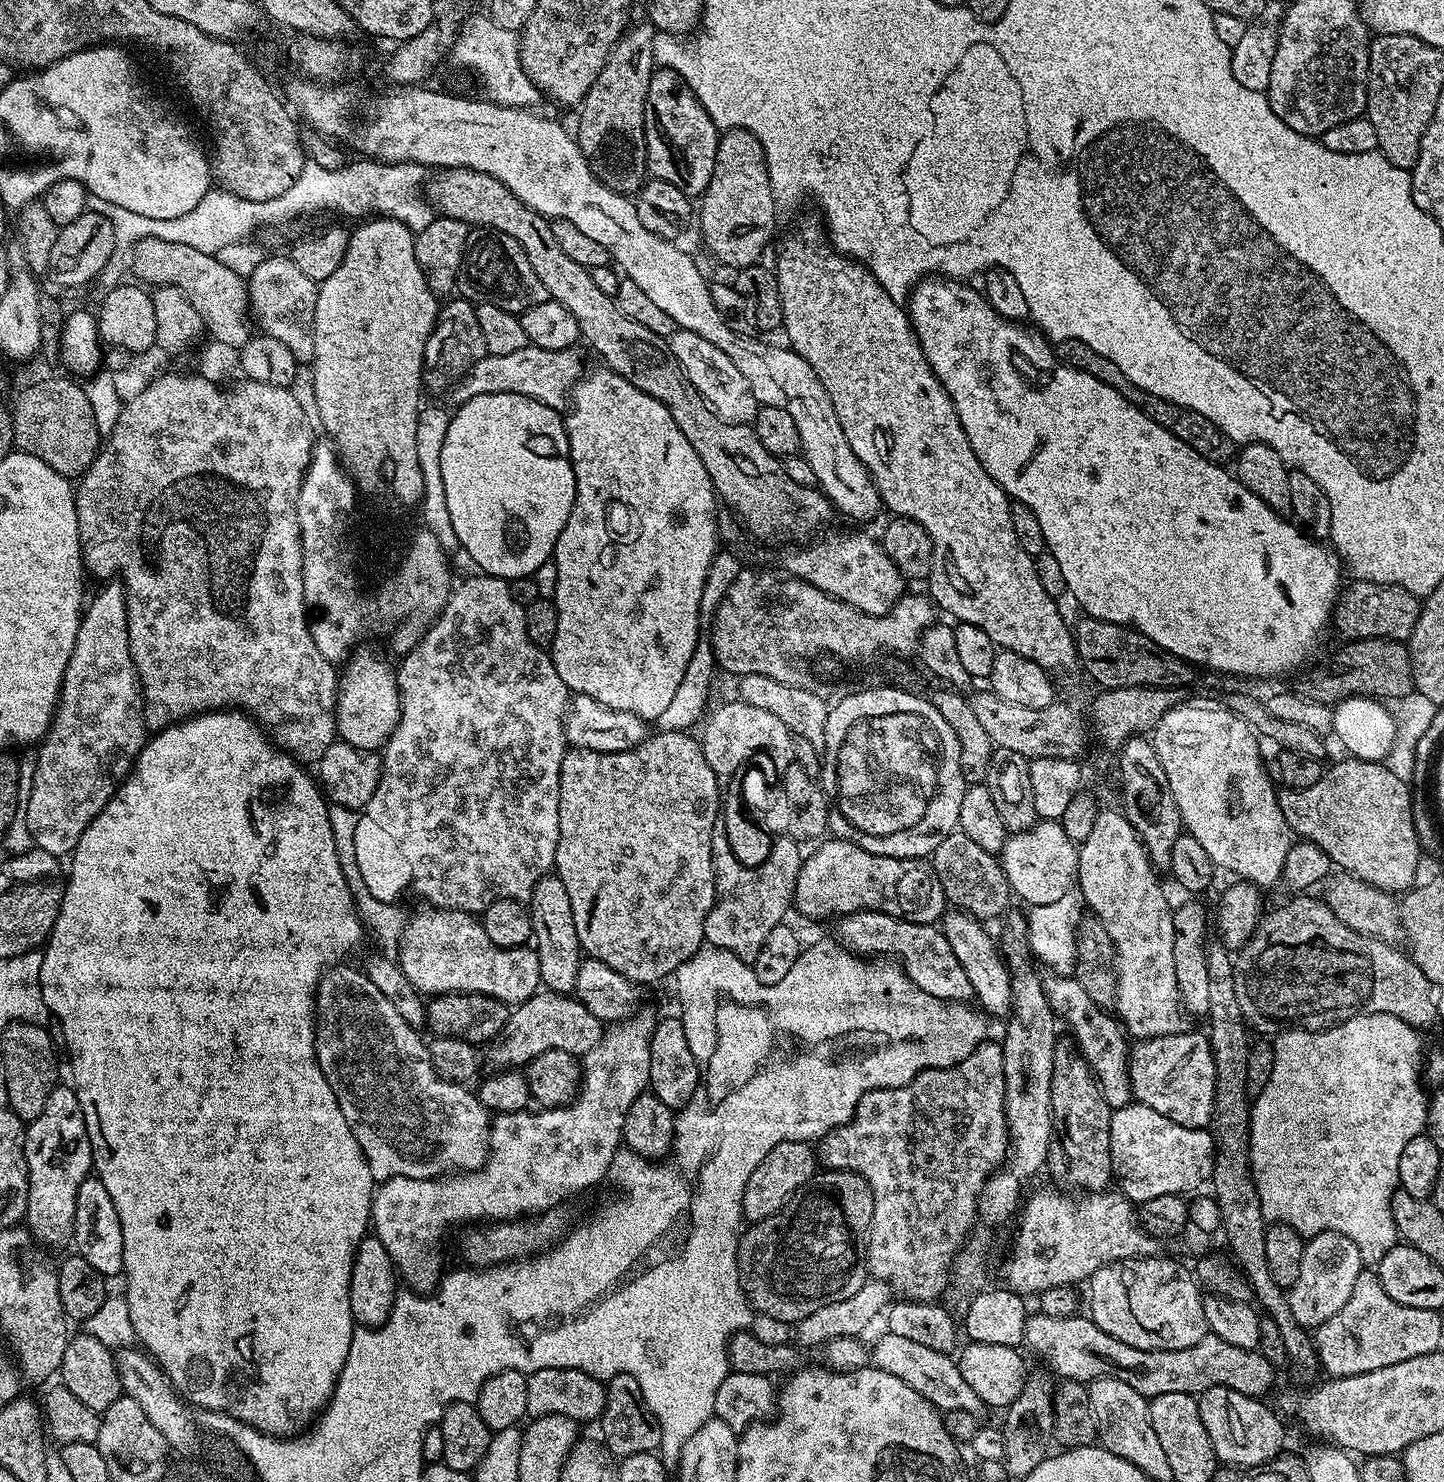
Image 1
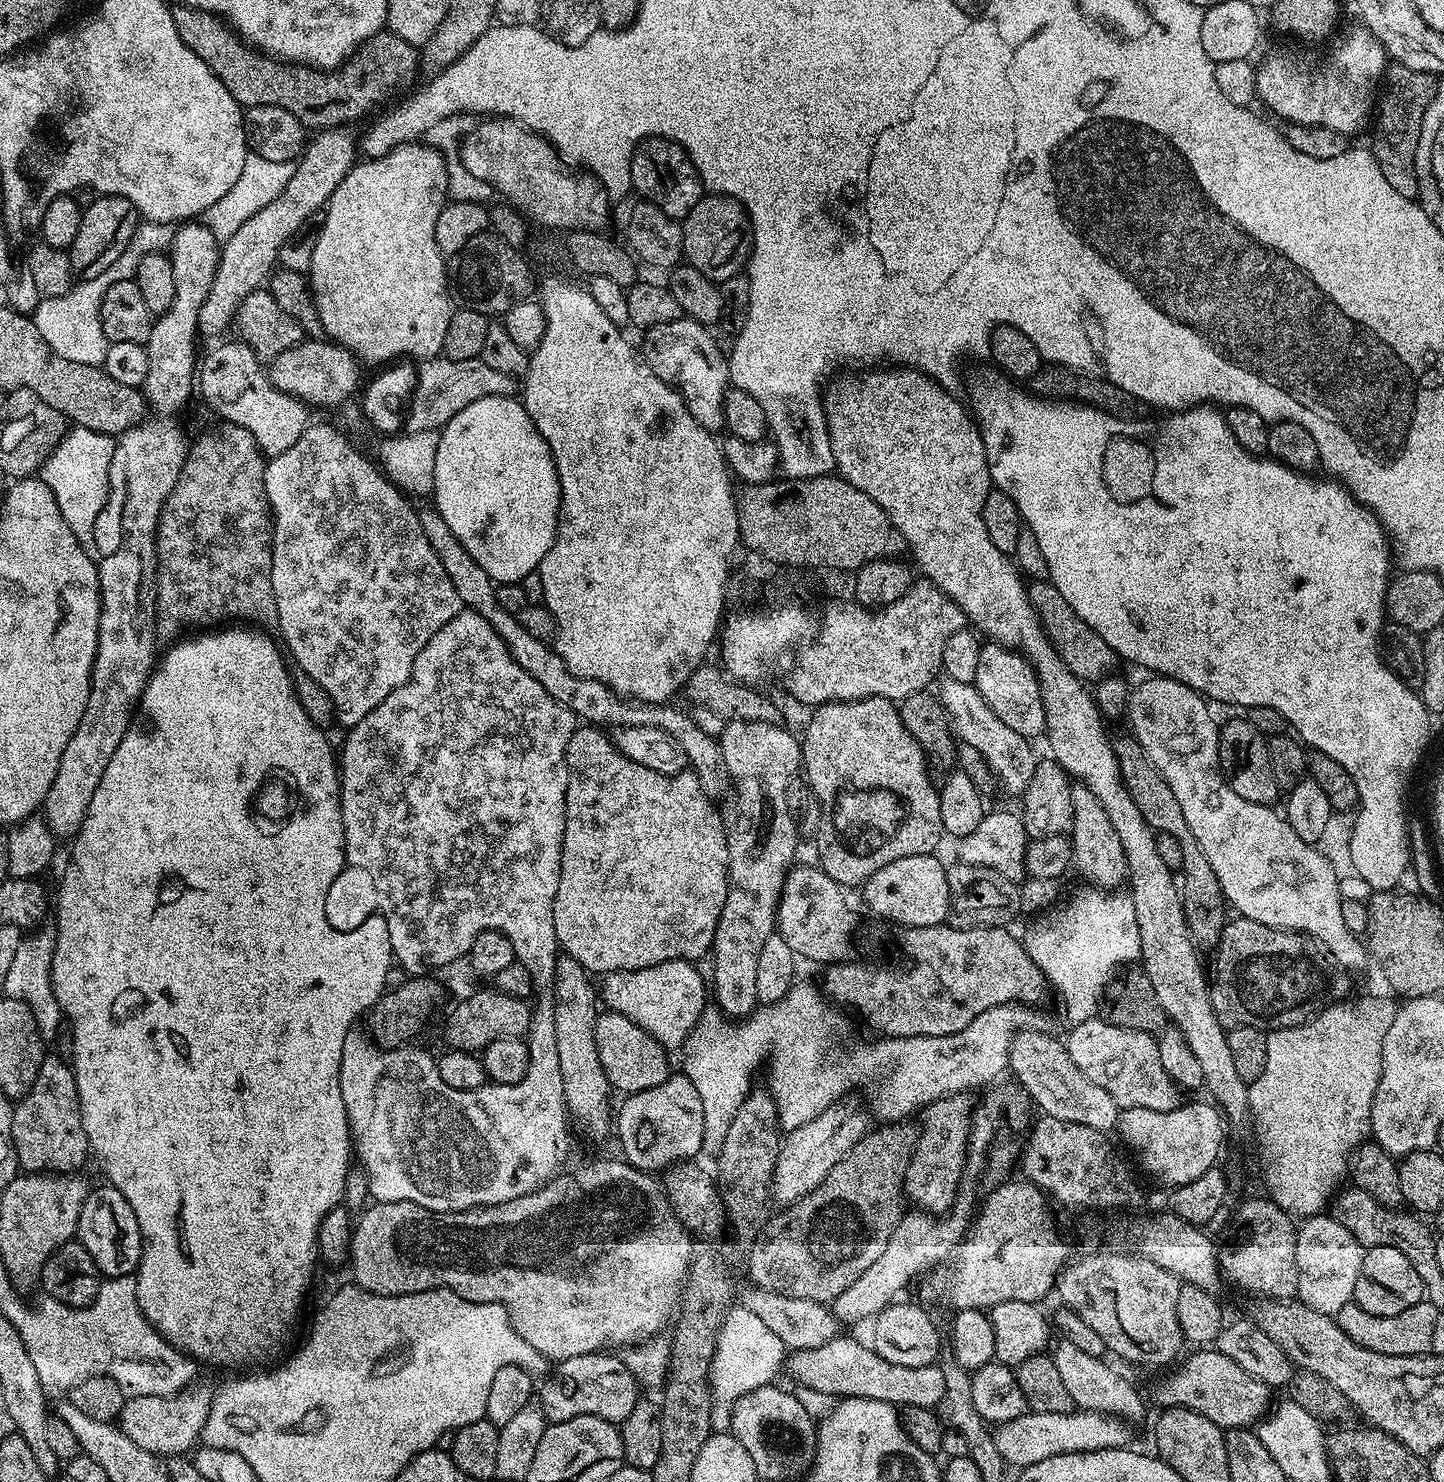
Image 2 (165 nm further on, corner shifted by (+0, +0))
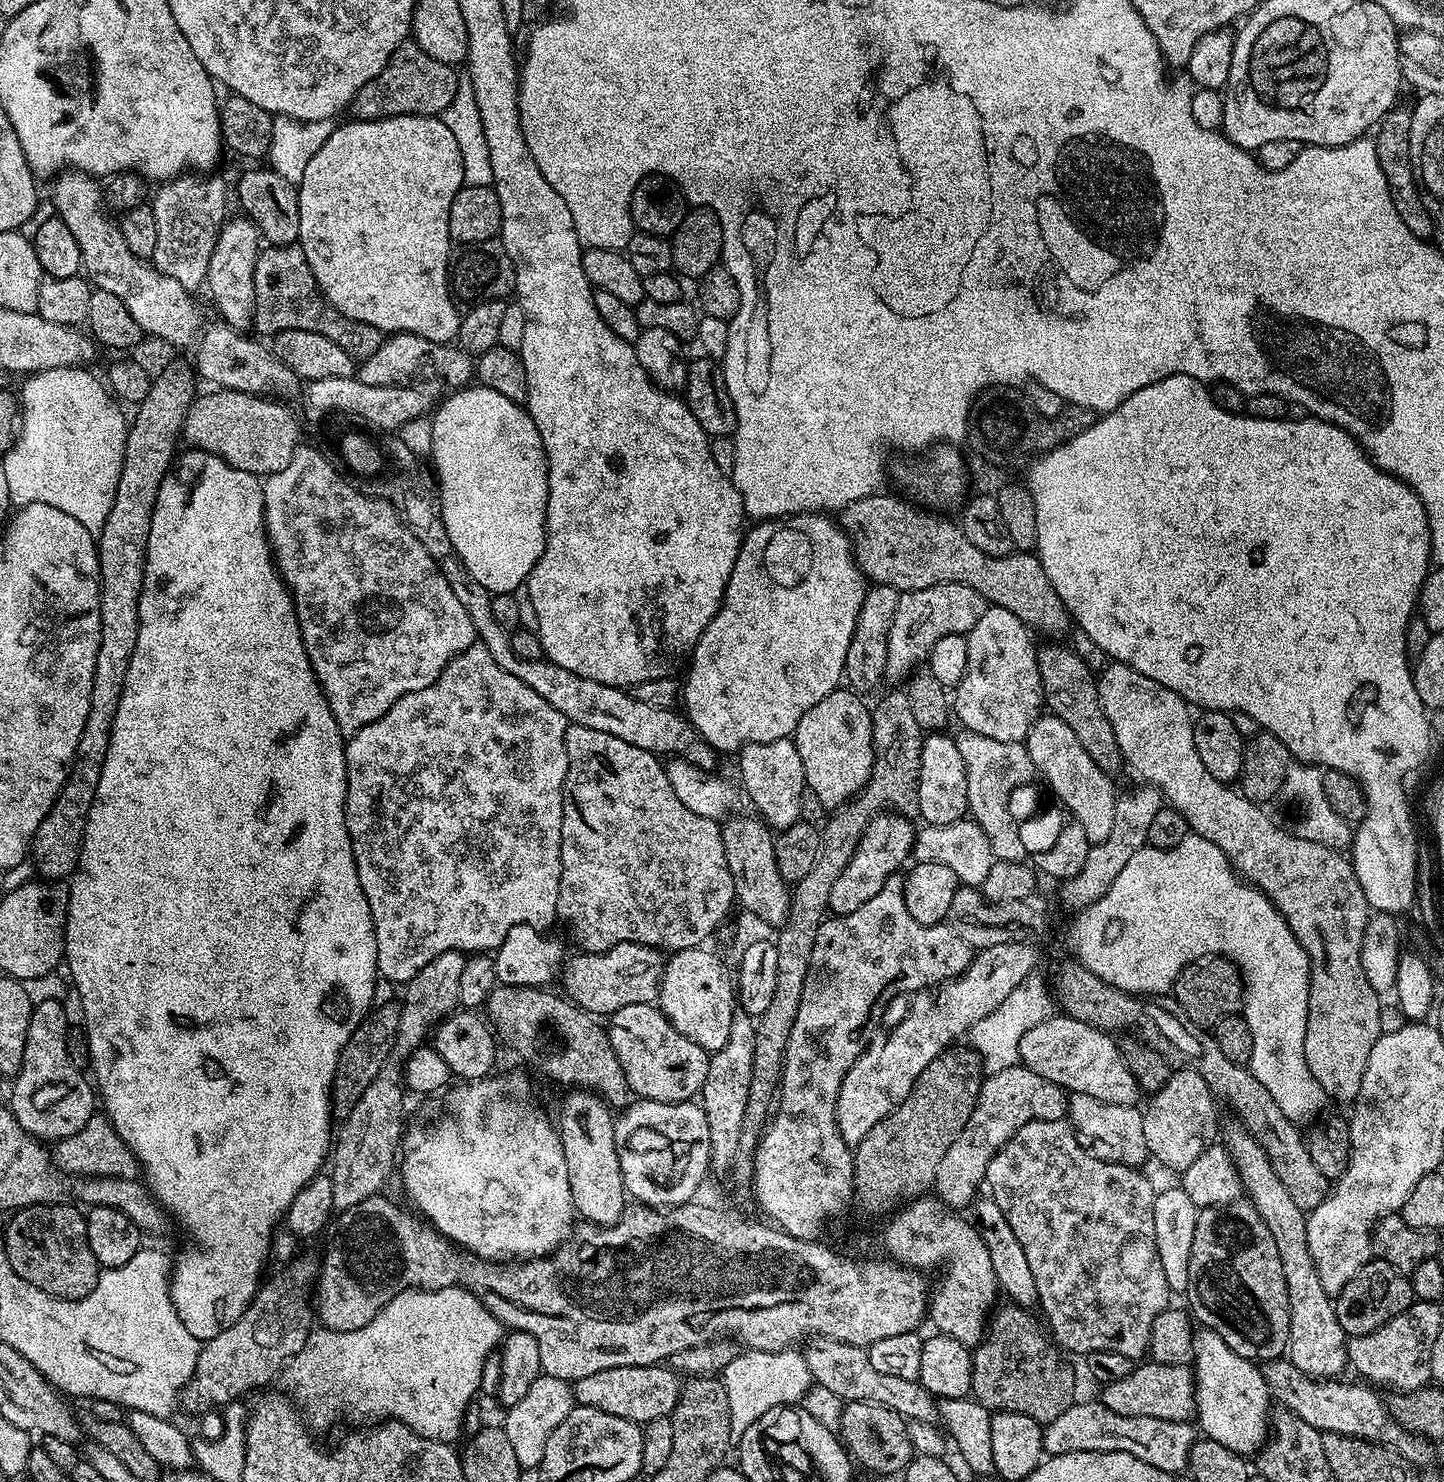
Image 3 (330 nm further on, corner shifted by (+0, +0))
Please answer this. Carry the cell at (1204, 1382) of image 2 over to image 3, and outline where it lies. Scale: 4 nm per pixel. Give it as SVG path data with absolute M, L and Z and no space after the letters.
M1137 1363L1126 1378L1103 1385L1099 1389L1099 1403L1114 1410L1114 1414L1126 1414L1126 1418L1191 1421L1196 1414L1196 1378L1193 1369L1186 1364L1144 1363Z

